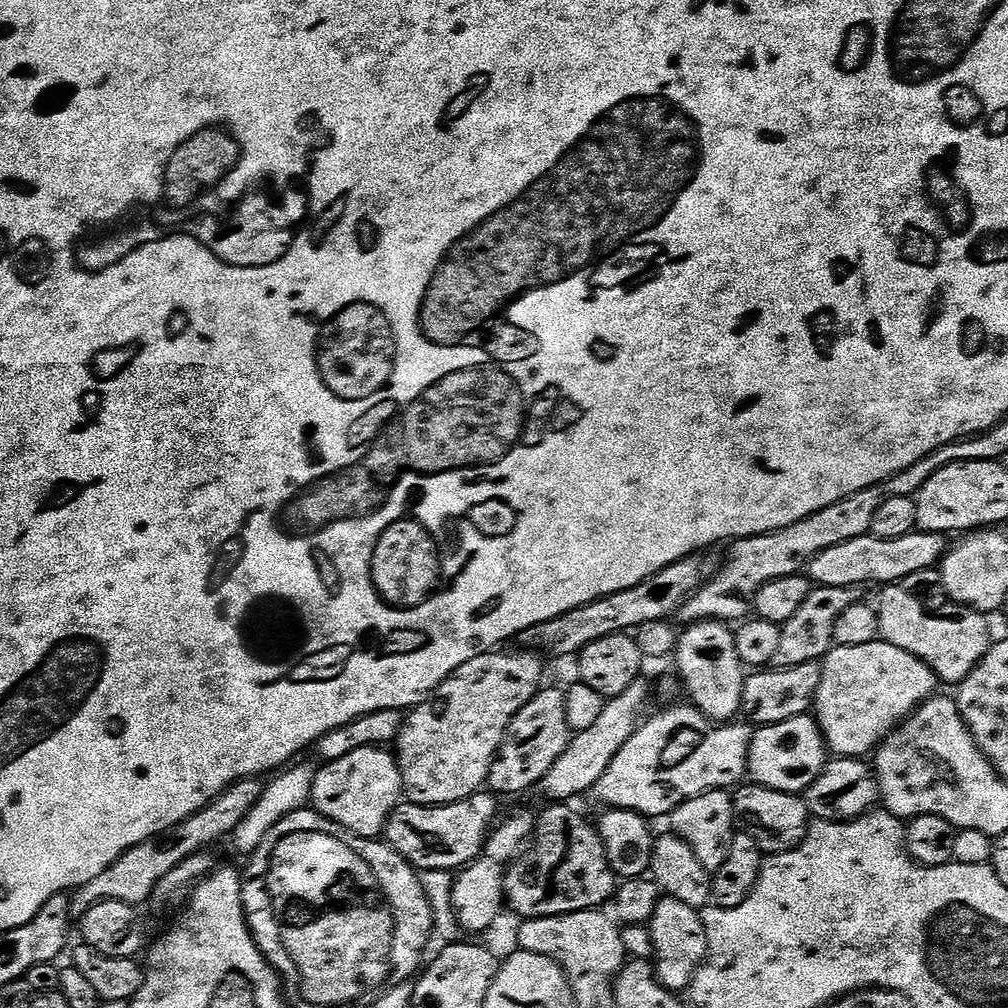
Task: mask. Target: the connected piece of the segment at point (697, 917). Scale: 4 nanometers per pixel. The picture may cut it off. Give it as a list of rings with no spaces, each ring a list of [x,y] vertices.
[[[664,896],[658,902],[658,910],[654,910],[650,927],[656,959],[656,979],[677,994],[683,993],[683,988],[684,991],[691,989],[696,971],[700,969],[704,955],[708,953],[703,915],[697,909],[686,906],[686,902],[678,902],[673,896]]]

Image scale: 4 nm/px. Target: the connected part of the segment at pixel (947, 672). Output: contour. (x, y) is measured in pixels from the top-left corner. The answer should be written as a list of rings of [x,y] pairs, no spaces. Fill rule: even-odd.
[[[936,570],[910,574],[905,580],[900,580],[897,584],[889,584],[883,589],[878,603],[880,613],[880,634],[889,644],[898,646],[914,658],[926,662],[930,670],[936,675],[937,681],[944,680],[952,686],[959,686],[969,674],[978,666],[978,662],[984,660],[984,655],[988,653],[990,639],[988,640],[988,624],[985,613],[975,612],[972,608],[962,606],[954,602],[944,593],[940,584],[940,573]]]

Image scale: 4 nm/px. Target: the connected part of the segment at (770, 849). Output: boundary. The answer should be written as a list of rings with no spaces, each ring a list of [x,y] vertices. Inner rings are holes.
[[[748,782],[735,789],[732,801],[739,831],[754,838],[765,854],[788,852],[804,841],[810,827],[810,817],[803,795],[770,790]]]

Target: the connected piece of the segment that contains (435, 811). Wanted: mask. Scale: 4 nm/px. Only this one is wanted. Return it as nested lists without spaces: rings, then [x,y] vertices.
[[[481,790],[470,798],[453,804],[429,806],[401,803],[392,812],[382,836],[413,868],[423,871],[459,870],[479,856],[494,825],[497,823],[496,800],[491,791]]]

